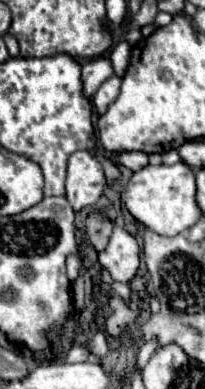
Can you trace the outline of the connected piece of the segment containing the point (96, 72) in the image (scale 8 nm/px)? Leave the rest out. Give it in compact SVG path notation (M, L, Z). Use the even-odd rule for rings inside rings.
M107 56L93 58L83 64L83 90L87 98L93 98L97 88L113 76L113 64Z

